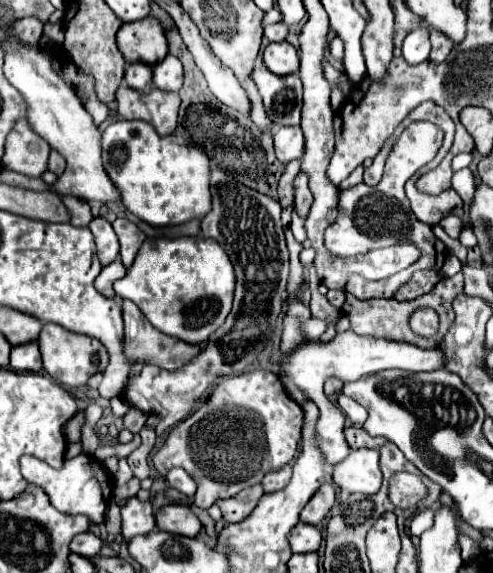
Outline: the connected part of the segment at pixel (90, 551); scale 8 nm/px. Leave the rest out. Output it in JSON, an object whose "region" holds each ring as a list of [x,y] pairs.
{"region":[[[86,531],[82,535],[76,535],[70,543],[70,551],[72,553],[78,553],[82,557],[94,557],[98,551],[102,549],[102,541],[100,537],[96,537],[92,531]]]}

